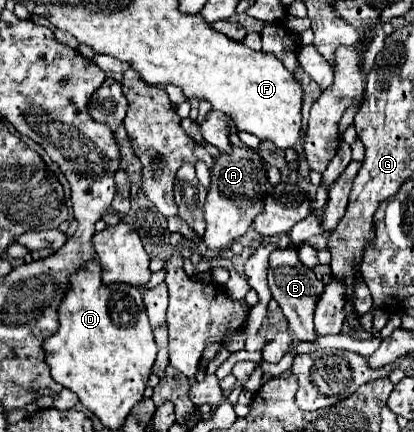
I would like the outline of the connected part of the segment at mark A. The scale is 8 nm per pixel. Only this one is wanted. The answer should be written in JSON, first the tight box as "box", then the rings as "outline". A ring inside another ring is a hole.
{"box":[204,146,270,250],"outline":[[[232,146],[230,152],[220,152],[214,158],[210,178],[212,182],[204,204],[204,220],[206,220],[204,242],[208,248],[222,250],[230,248],[250,228],[252,220],[264,210],[264,198],[268,194],[266,190],[270,188],[270,182],[264,158],[252,148],[236,148],[236,146]]]}

